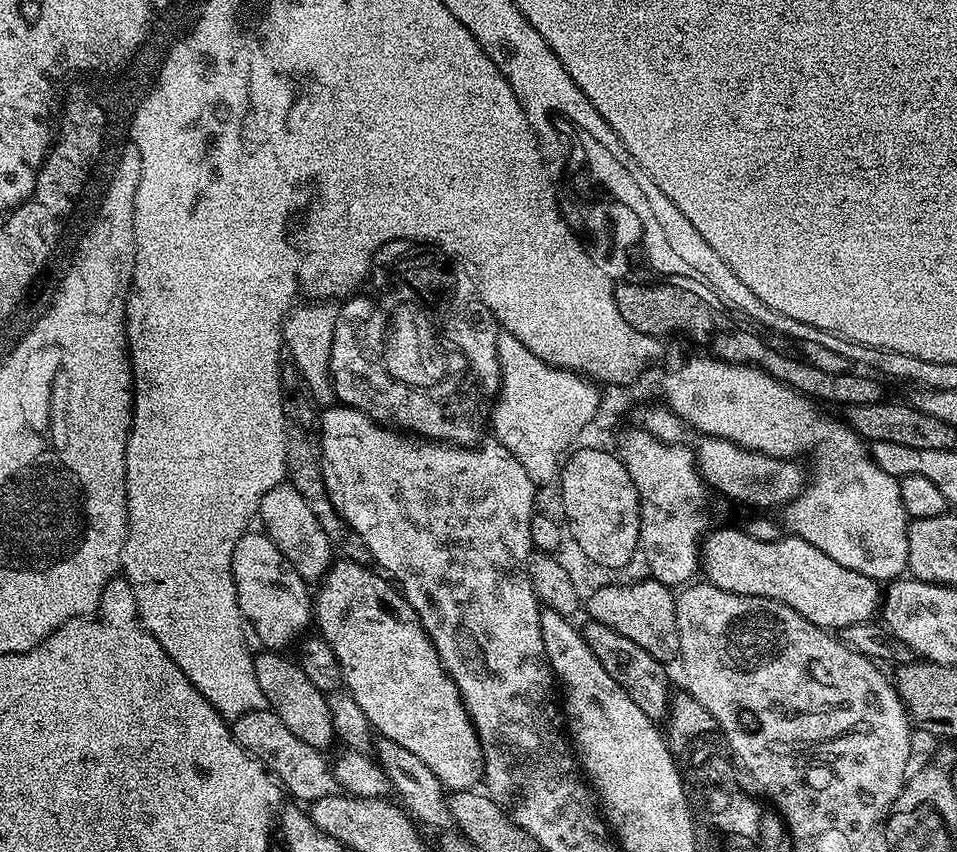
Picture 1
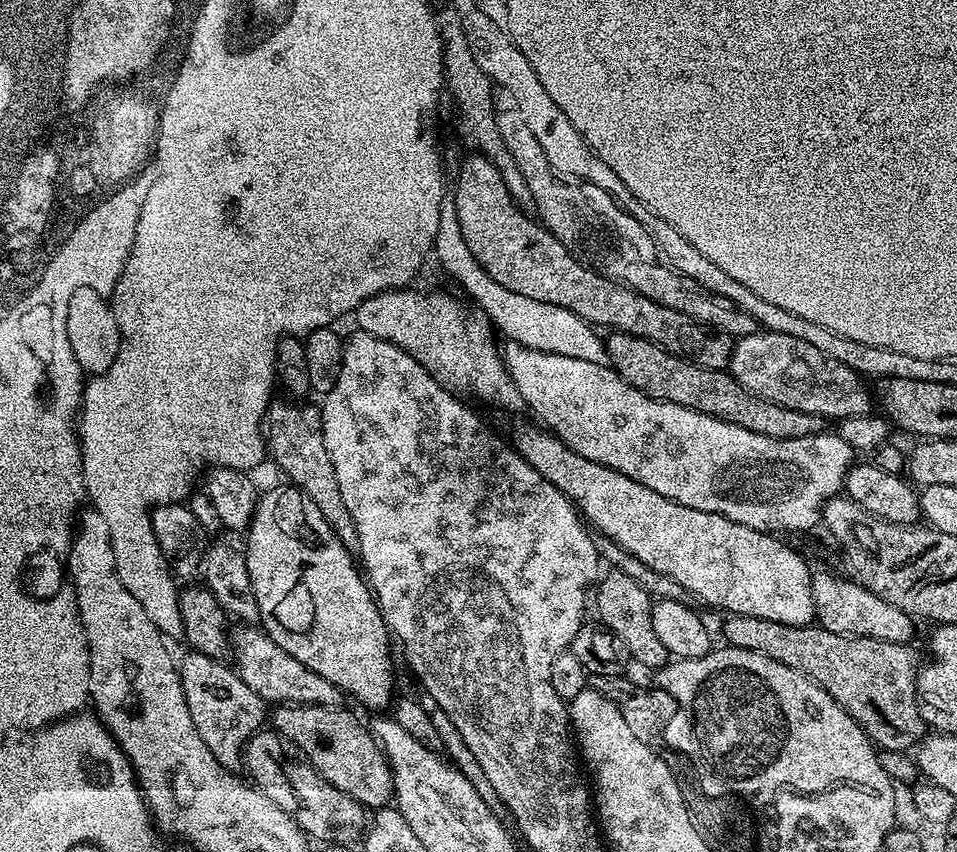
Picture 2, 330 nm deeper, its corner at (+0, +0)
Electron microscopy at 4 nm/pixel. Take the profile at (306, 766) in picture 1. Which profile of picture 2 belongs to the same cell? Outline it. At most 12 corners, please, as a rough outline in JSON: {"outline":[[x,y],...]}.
{"outline":[[189,651],[190,718],[223,768],[239,769],[266,701],[235,667]]}

